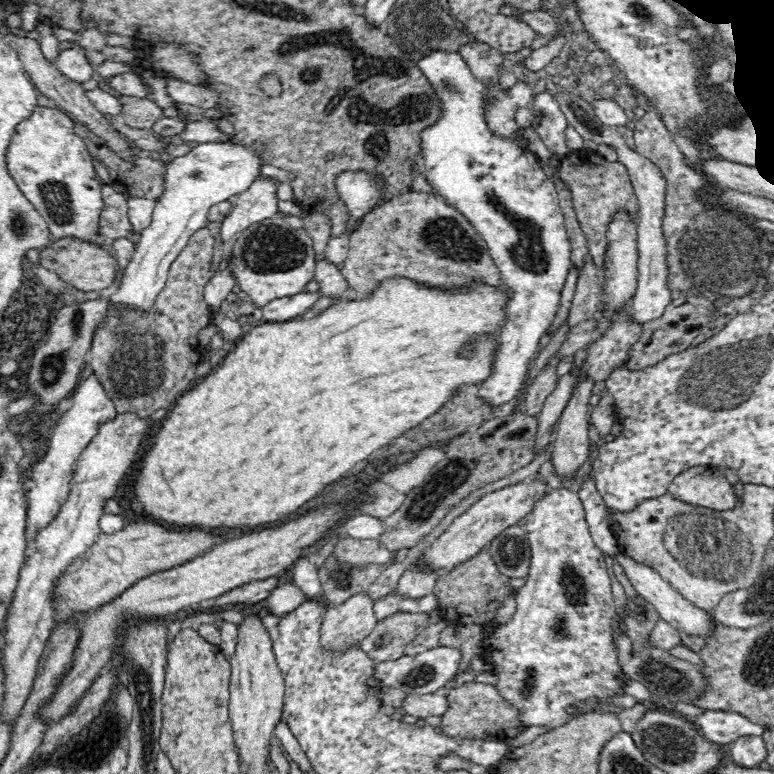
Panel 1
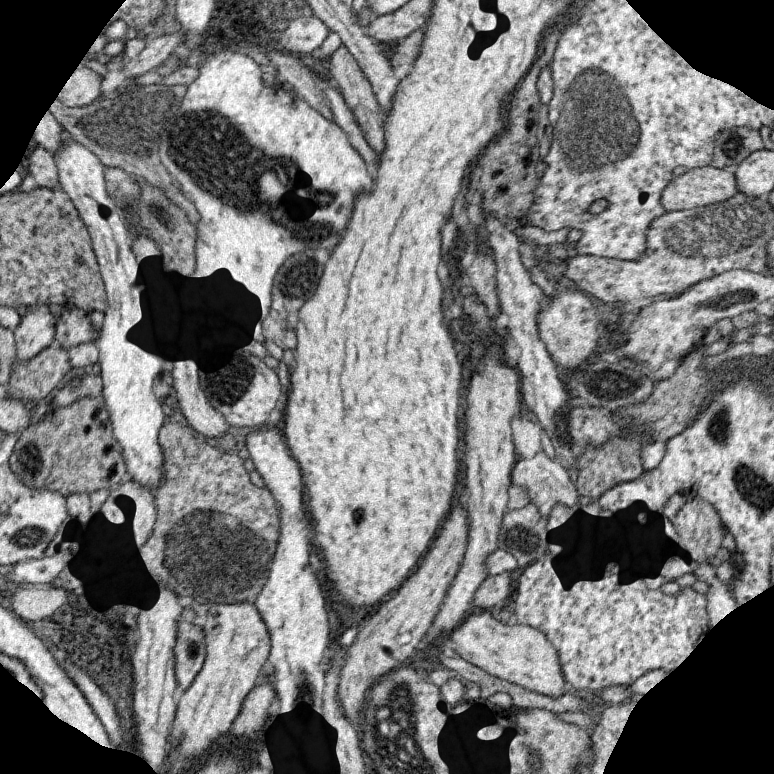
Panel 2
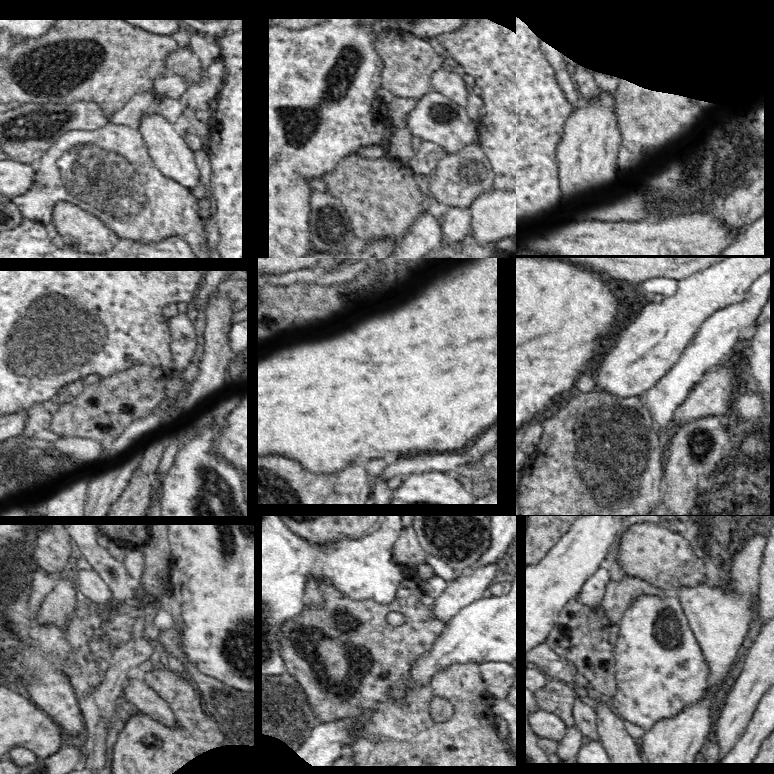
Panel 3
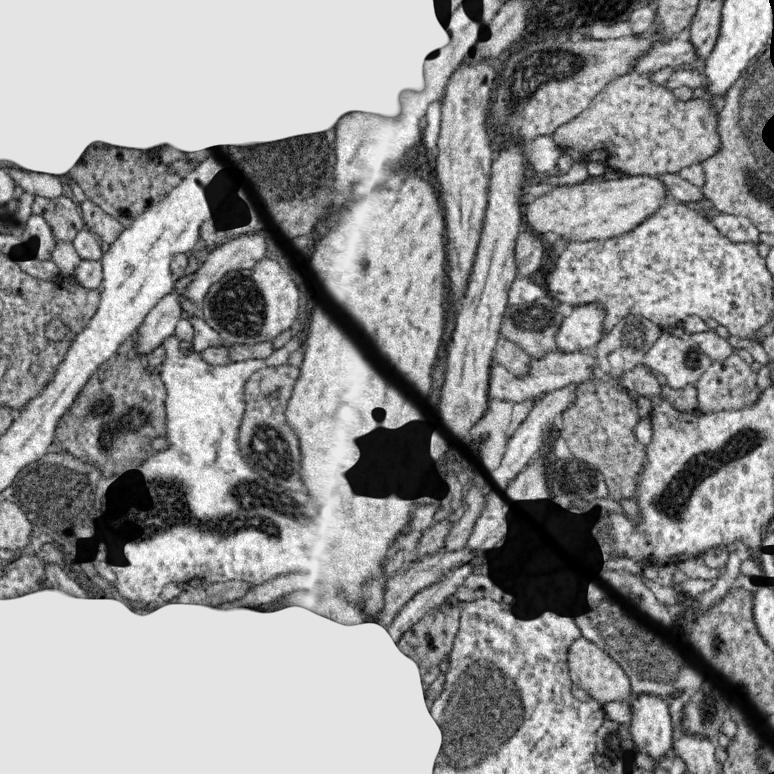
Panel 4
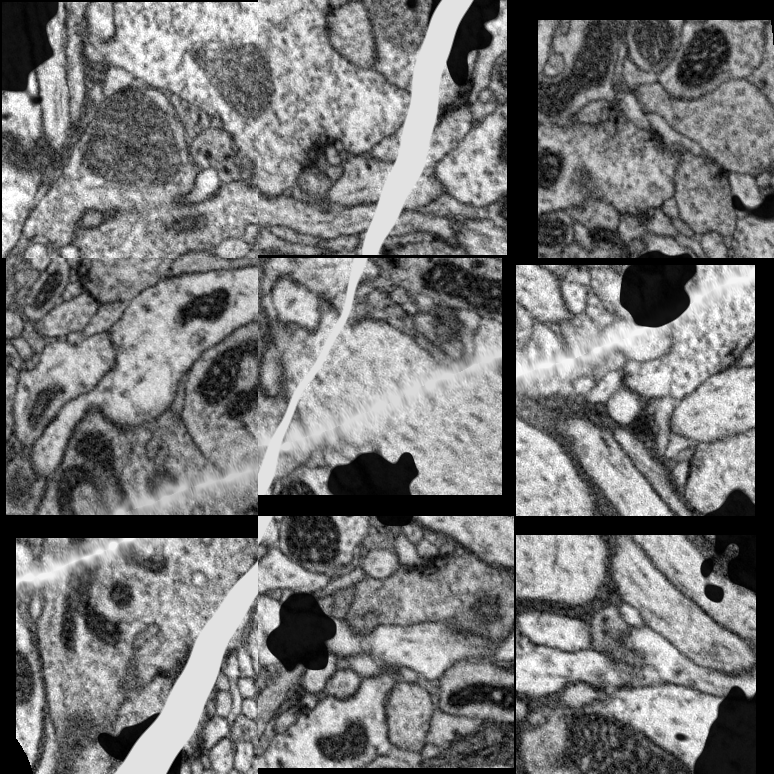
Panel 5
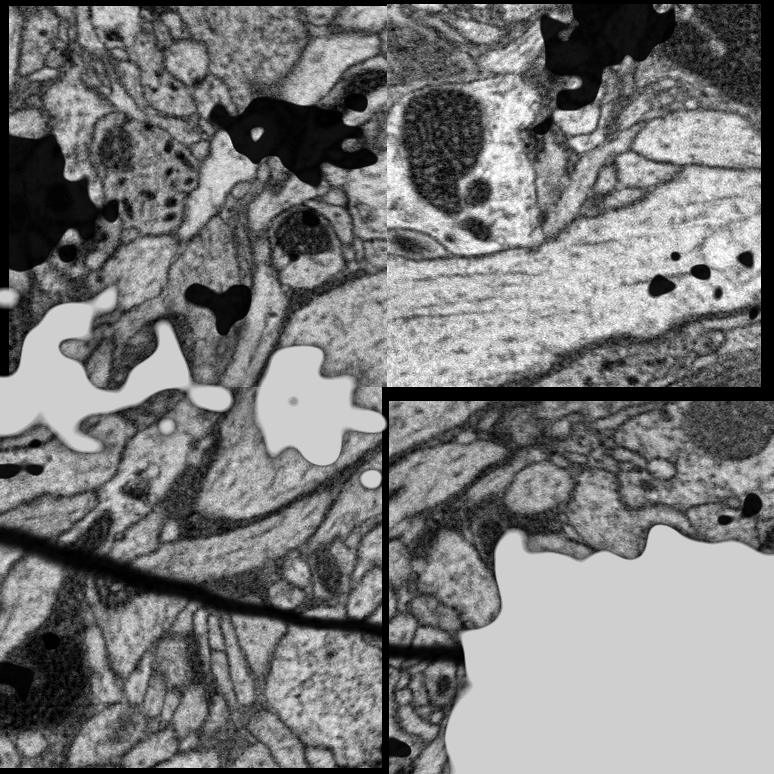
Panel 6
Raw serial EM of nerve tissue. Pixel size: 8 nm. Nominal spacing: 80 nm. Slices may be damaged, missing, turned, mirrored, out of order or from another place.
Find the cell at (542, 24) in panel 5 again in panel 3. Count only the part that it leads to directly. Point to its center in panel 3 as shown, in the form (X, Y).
(175, 159)

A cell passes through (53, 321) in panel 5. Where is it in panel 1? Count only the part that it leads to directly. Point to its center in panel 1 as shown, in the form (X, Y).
(549, 121)

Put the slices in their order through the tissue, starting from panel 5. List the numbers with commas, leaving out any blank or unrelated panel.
5, 1, 3, 4, 2, 6

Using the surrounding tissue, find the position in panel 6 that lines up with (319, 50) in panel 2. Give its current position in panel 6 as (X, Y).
(580, 141)

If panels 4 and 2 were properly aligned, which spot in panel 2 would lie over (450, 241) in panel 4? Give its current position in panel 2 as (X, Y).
(418, 580)

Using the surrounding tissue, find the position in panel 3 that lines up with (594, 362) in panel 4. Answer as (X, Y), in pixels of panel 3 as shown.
(452, 211)

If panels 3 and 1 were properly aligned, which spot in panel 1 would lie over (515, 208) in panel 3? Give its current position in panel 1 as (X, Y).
(334, 626)

